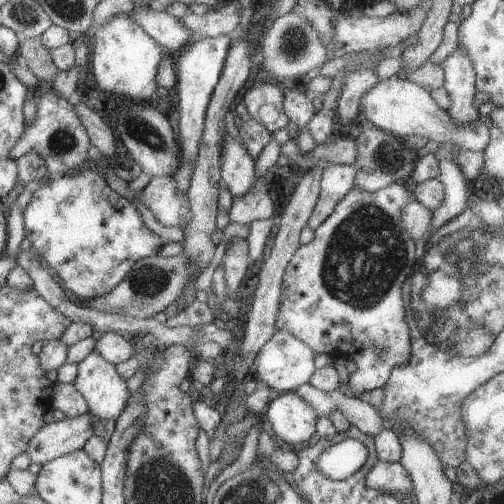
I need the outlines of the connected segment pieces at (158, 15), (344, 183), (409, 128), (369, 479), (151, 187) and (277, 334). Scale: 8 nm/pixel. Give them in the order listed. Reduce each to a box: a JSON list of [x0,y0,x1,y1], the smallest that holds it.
[[128,7,190,55],[306,164,356,230],[359,78,490,152],[365,460,413,497],[141,176,189,226],[253,330,315,393]]

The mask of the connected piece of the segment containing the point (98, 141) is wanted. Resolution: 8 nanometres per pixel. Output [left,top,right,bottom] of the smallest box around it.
[73,103,115,156]

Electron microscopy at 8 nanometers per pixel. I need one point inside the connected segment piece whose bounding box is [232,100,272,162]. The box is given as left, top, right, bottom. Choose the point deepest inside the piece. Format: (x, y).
(254, 136)

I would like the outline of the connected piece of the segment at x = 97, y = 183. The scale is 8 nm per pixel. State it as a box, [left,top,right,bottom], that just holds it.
[22,169,163,300]

